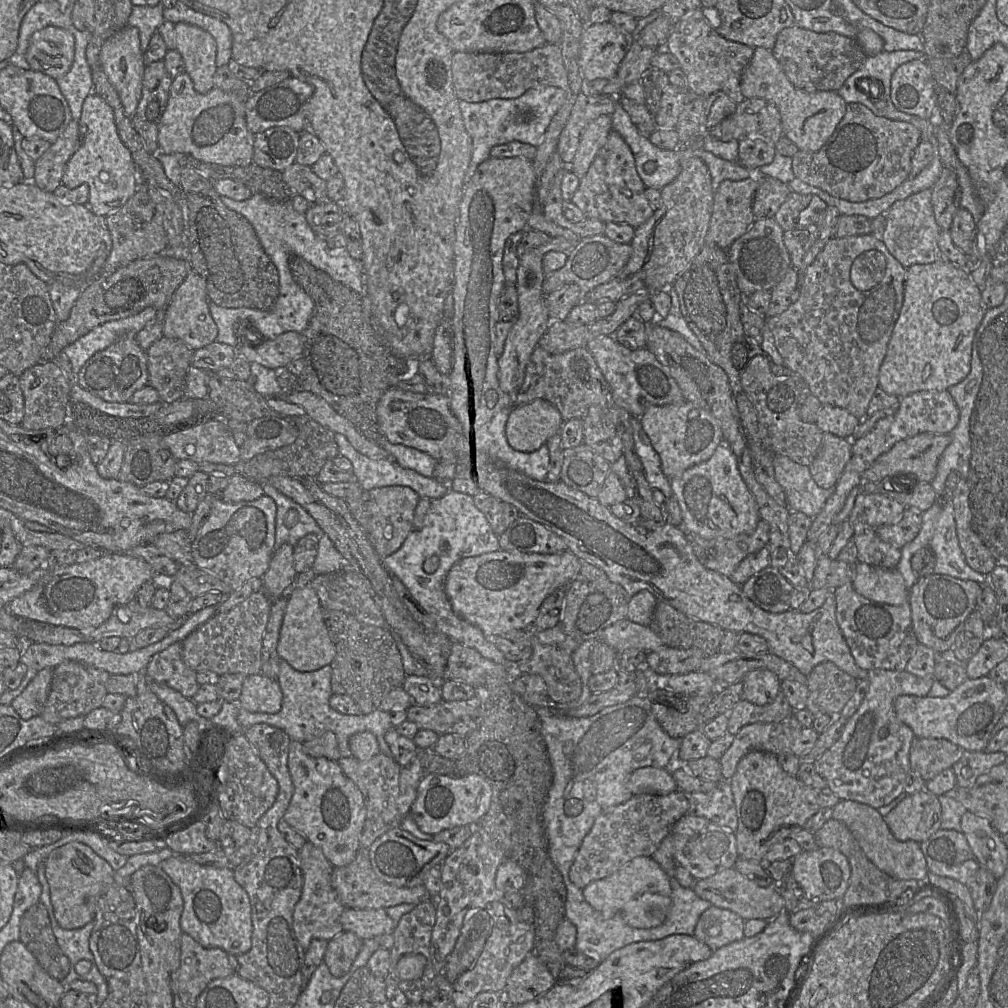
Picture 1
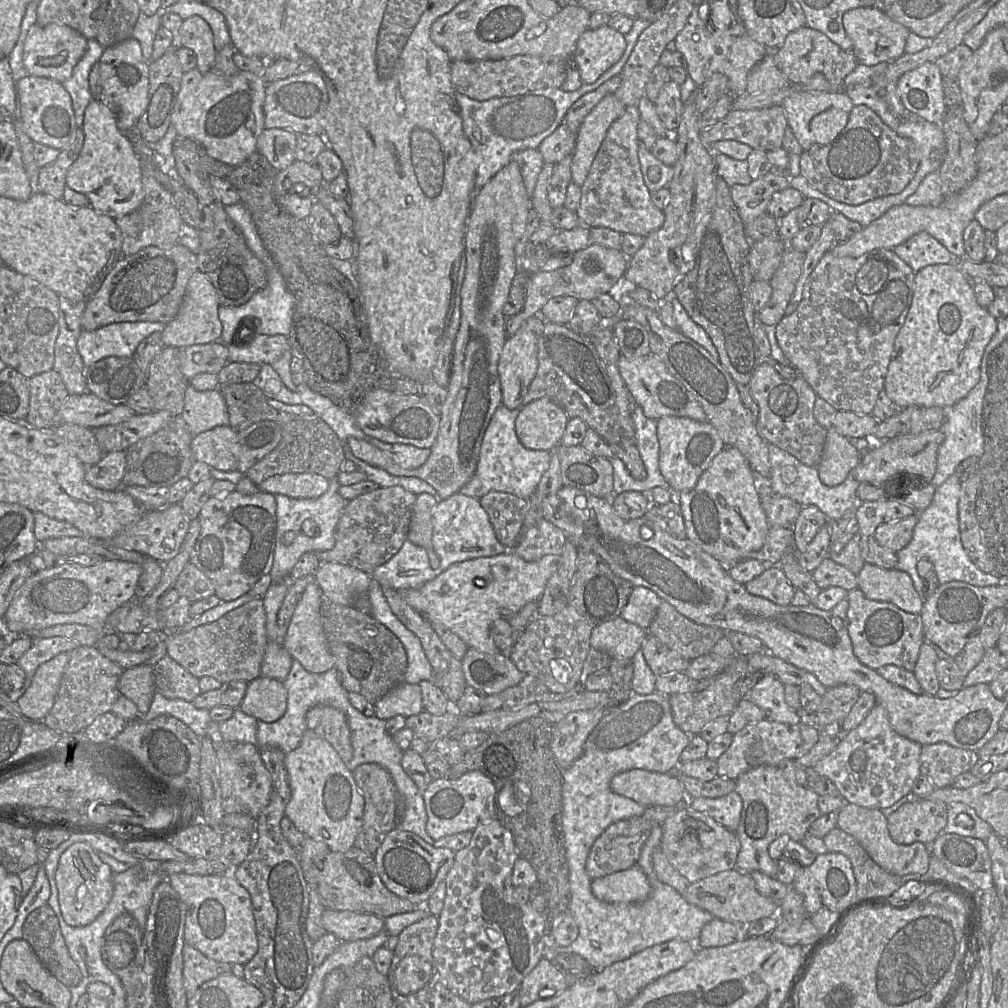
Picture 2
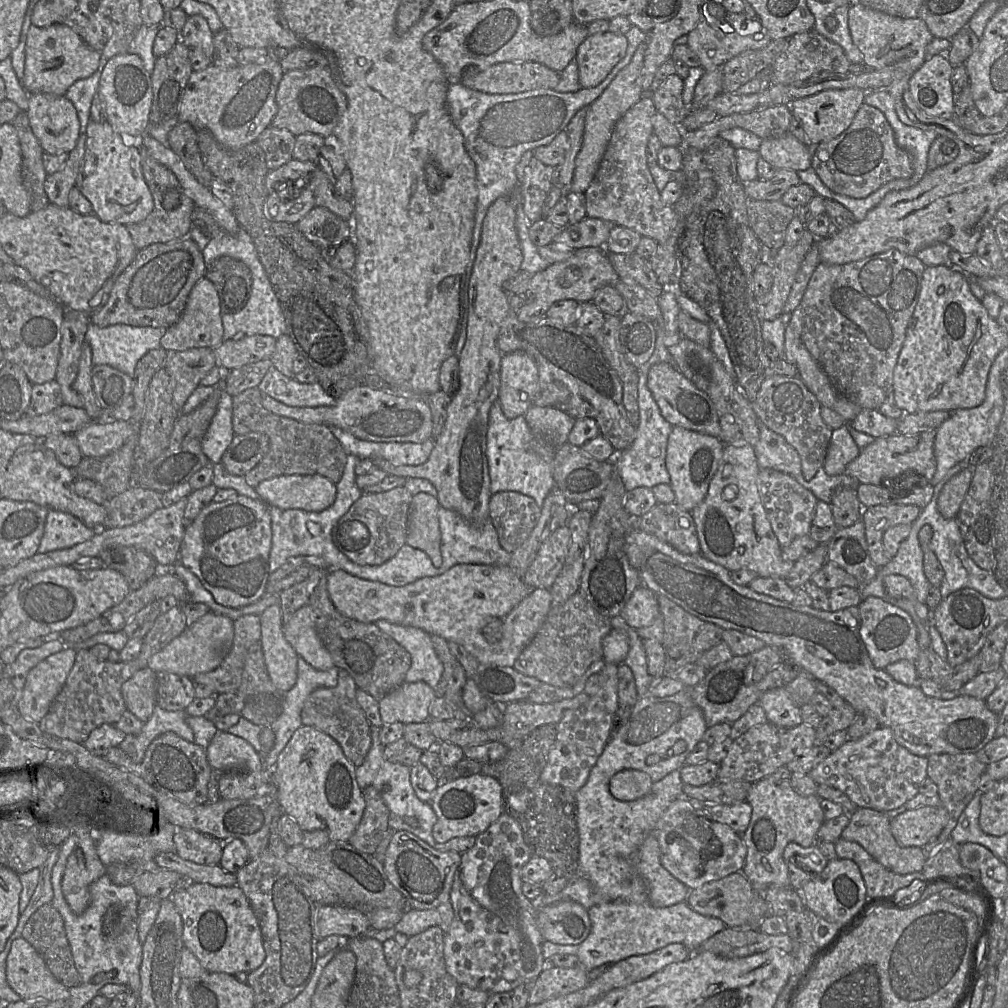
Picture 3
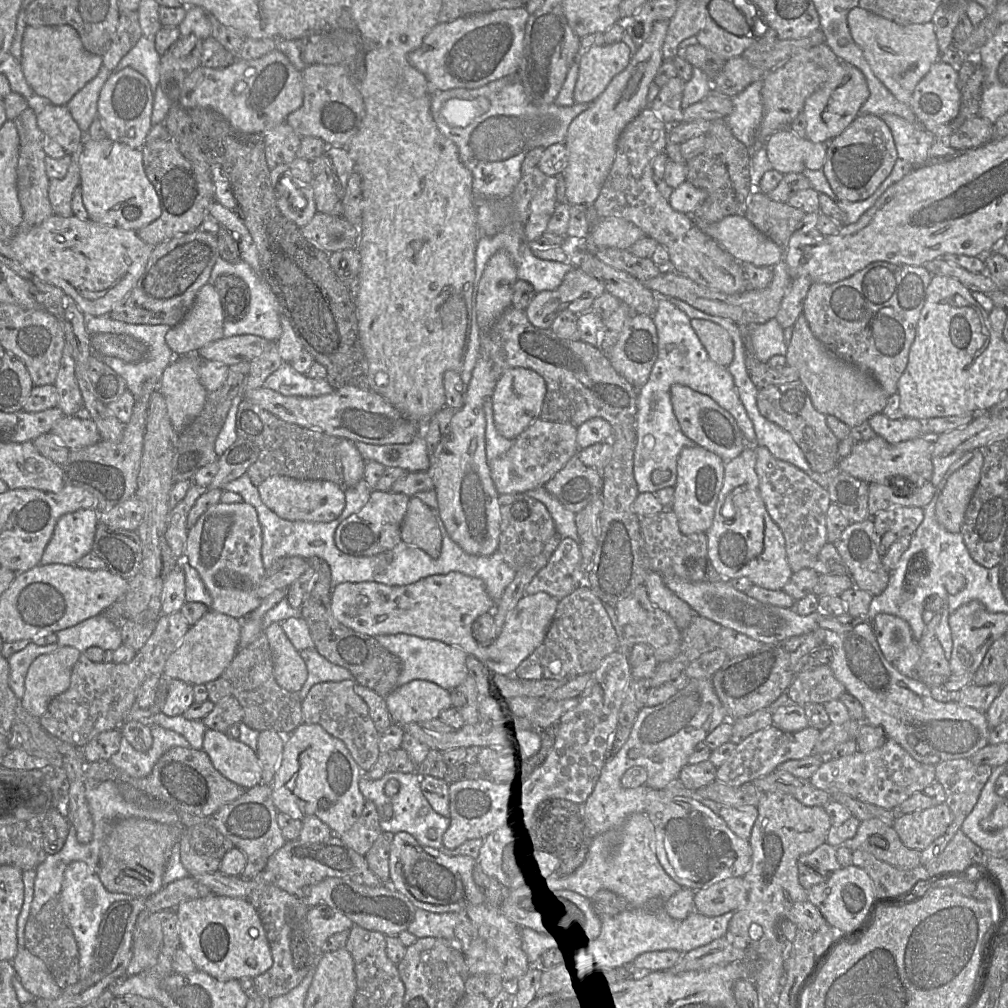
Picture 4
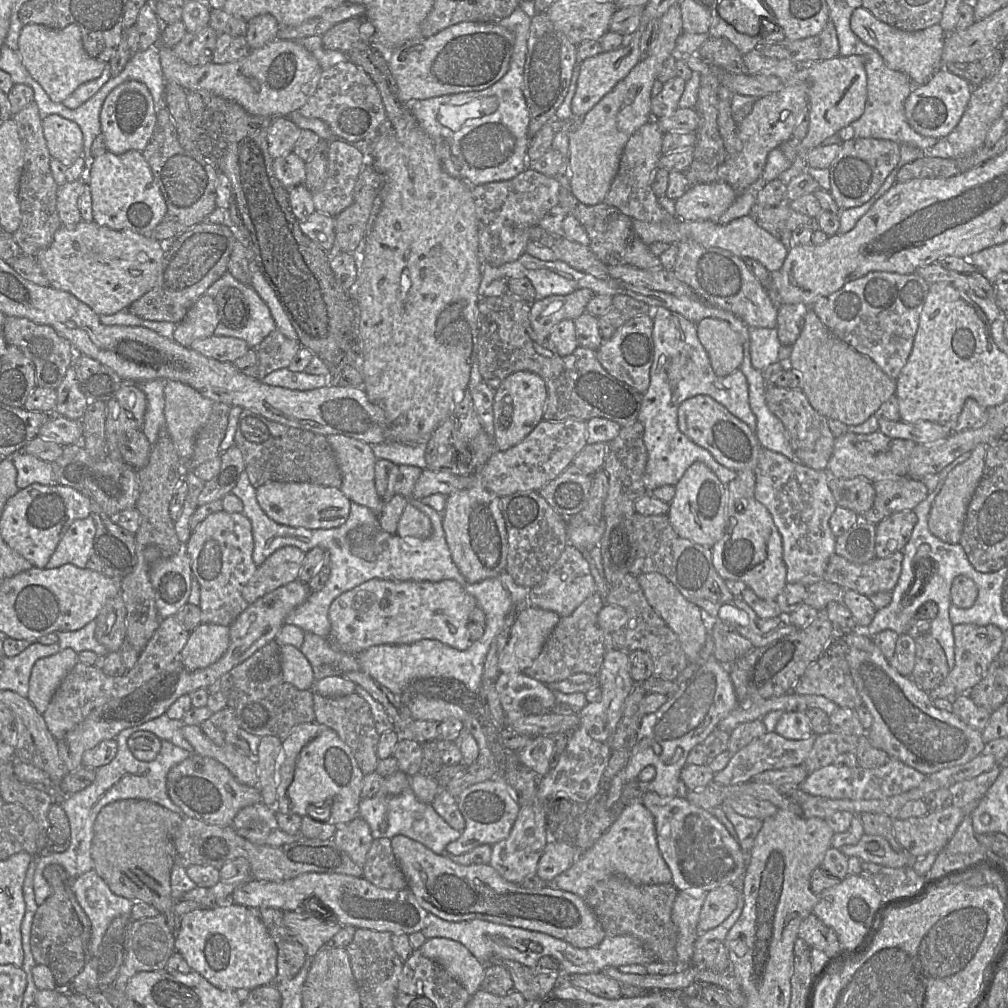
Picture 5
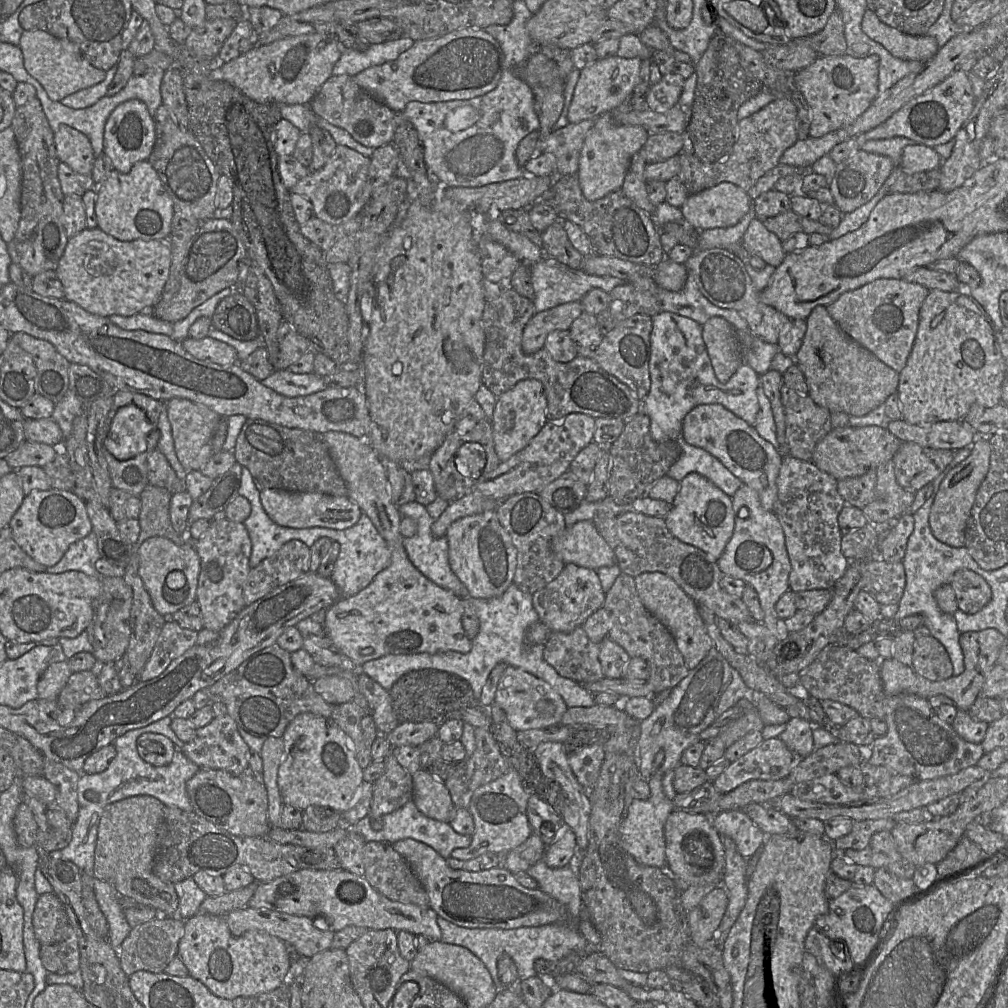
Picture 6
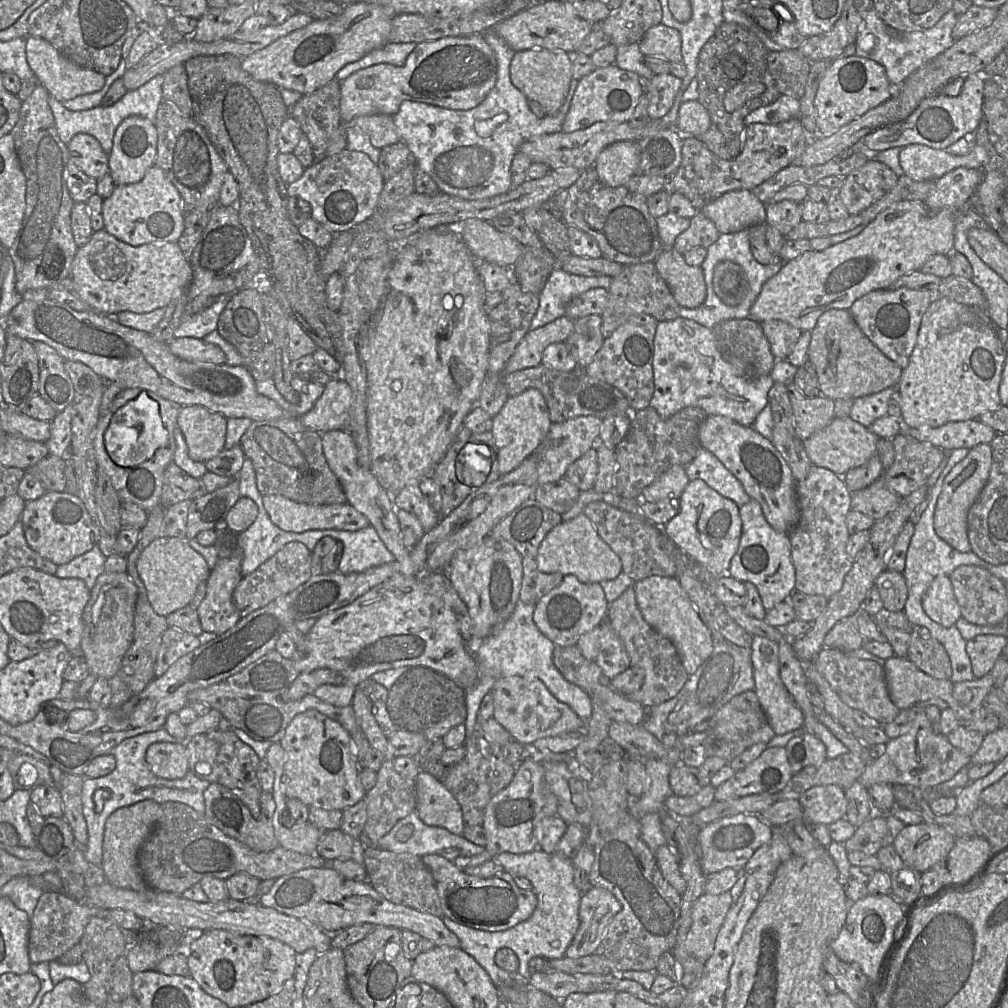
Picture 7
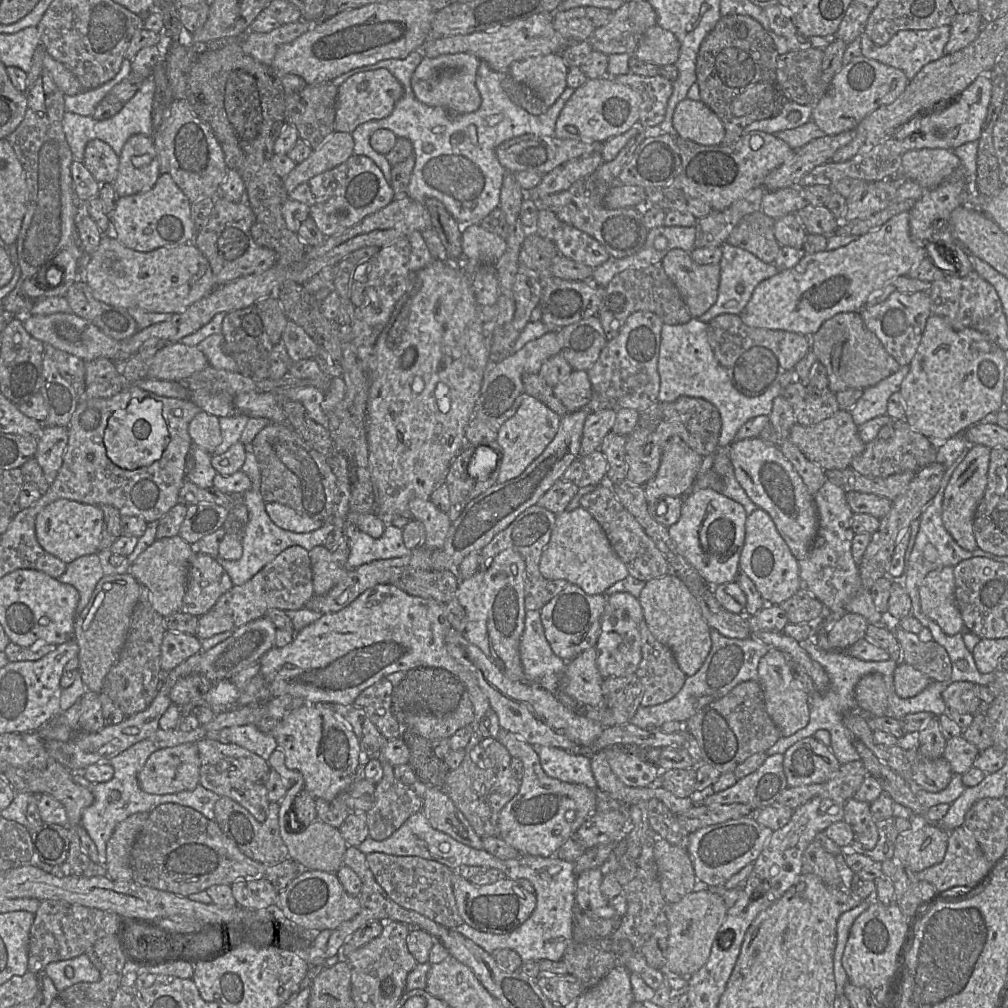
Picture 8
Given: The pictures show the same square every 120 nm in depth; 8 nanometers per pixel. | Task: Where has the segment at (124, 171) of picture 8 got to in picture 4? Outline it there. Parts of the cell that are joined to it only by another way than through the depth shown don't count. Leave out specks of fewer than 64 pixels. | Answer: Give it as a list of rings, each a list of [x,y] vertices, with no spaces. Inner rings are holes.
[[[126,67],[112,72],[102,87],[98,99],[98,114],[105,125],[107,138],[141,149],[151,129],[153,93],[148,80],[136,70]]]

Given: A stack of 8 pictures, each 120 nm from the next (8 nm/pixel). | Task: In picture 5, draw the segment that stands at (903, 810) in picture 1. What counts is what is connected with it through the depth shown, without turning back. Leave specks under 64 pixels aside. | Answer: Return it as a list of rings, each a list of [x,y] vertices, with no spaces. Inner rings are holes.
[[[951,805],[922,817],[894,819],[892,827],[898,843],[914,858],[922,858],[931,852],[939,853],[963,819],[963,811]]]

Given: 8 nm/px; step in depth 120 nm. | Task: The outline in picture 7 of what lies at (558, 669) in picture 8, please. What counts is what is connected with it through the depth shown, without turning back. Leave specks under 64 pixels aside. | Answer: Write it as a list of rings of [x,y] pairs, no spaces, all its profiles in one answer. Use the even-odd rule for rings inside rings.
[[[519,600],[513,613],[502,623],[496,626],[491,634],[481,641],[470,641],[468,650],[474,655],[477,663],[477,681],[470,687],[464,689],[466,692],[465,707],[467,716],[464,721],[466,728],[466,740],[478,727],[477,713],[484,696],[492,690],[495,682],[503,677],[523,676],[526,678],[537,678],[541,680],[549,691],[561,702],[567,704],[582,720],[587,721],[592,715],[592,703],[589,695],[581,687],[567,681],[553,663],[553,651],[555,644],[547,638],[537,627],[533,620],[535,604],[527,604]]]

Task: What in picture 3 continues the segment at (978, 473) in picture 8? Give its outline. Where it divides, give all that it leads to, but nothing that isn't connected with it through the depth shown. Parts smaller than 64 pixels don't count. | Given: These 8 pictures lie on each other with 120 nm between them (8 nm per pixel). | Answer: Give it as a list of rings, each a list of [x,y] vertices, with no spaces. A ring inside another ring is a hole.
[[[966,467],[954,475],[941,489],[937,508],[946,519],[956,518],[973,477],[974,467]]]

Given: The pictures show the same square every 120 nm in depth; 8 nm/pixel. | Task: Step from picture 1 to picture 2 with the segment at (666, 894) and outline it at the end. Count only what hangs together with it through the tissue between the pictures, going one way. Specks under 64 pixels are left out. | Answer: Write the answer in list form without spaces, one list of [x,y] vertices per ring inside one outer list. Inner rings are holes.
[[[637,865],[592,880],[591,891],[600,901],[607,903],[636,903],[651,893],[647,876]]]

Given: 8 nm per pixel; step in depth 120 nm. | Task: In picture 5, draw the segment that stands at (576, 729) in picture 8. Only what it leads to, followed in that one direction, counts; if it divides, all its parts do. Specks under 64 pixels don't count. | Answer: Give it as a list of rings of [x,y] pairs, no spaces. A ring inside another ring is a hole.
[[[500,672],[495,687],[502,708],[509,719],[518,719],[527,712],[522,703],[527,698],[538,699],[544,708],[552,709],[557,701],[550,686],[534,679],[523,672]]]

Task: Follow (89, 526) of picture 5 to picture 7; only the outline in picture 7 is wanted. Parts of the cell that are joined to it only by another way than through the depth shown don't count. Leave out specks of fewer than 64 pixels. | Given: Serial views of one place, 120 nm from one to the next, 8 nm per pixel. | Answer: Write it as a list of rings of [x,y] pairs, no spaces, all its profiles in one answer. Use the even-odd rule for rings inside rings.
[[[98,545],[77,556],[66,564],[59,565],[55,575],[59,578],[82,579],[89,590],[95,586],[97,578],[105,572],[106,558]]]

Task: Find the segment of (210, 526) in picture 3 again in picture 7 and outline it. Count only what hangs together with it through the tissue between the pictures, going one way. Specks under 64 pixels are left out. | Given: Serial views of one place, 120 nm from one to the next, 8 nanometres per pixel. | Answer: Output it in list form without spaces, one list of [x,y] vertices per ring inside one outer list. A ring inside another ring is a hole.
[[[227,528],[219,533],[213,546],[217,549],[219,558],[215,566],[210,569],[206,581],[206,595],[197,611],[202,630],[220,635],[232,628],[241,619],[240,613],[233,603],[232,596],[235,587],[243,578],[241,573],[243,556],[241,549],[238,547],[238,534]]]

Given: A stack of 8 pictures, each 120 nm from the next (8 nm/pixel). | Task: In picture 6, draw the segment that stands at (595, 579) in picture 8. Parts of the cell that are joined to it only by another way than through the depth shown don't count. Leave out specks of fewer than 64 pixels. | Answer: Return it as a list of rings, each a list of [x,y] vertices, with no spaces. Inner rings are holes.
[[[591,520],[566,527],[552,540],[552,550],[564,564],[572,563],[595,571],[617,564],[614,551]]]

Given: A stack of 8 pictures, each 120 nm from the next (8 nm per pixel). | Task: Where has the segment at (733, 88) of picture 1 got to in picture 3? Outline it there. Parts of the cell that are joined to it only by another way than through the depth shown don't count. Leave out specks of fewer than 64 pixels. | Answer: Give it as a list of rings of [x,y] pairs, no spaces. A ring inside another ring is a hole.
[[[703,6],[699,21],[696,27],[687,34],[688,47],[698,56],[700,67],[705,71],[721,68],[728,60],[747,50],[757,50],[765,47],[772,39],[765,36],[764,31],[754,32],[750,35],[741,35],[733,31],[727,23],[721,25],[716,23],[716,19],[707,11],[707,6]]]

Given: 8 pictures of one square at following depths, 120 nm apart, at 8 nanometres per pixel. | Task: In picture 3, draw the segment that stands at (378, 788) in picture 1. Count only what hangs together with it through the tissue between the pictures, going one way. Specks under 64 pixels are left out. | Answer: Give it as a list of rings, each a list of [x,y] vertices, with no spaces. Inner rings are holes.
[[[373,786],[362,789],[365,809],[360,823],[348,840],[361,852],[373,855],[389,829],[389,809],[381,793]]]

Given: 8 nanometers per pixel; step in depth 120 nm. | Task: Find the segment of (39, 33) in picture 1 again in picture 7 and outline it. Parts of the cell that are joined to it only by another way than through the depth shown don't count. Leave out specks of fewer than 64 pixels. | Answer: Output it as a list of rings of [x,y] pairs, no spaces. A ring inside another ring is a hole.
[[[32,35],[26,37],[26,57],[38,83],[60,102],[97,92],[103,88],[106,81],[103,74],[77,65],[43,38]]]

